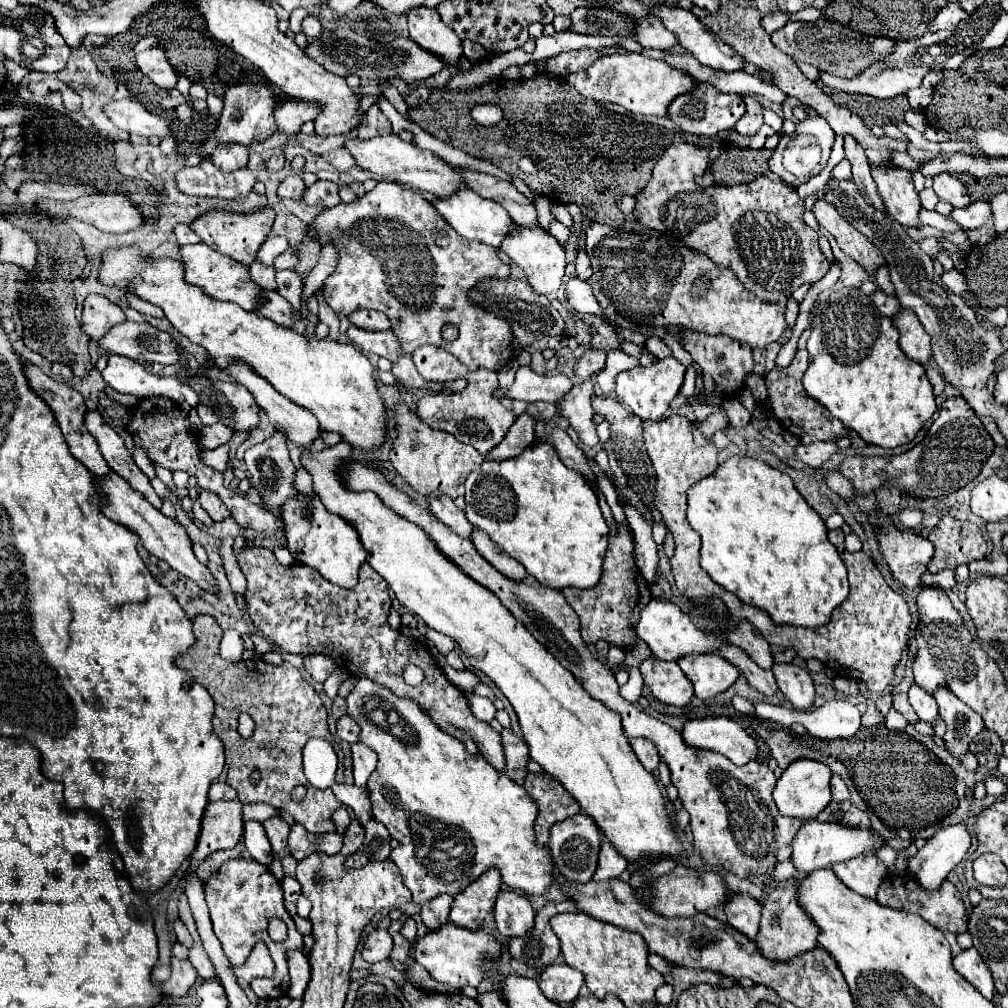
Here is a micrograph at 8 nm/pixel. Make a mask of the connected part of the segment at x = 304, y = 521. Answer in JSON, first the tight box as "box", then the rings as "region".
{"box":[280,492,368,588],"region":[[[300,492],[296,498],[288,498],[288,502],[280,508],[280,518],[284,522],[284,536],[288,542],[290,554],[302,562],[318,570],[328,582],[354,588],[358,582],[358,568],[368,560],[368,550],[362,546],[356,528],[338,514],[332,514],[324,508],[318,494],[306,496]]]}

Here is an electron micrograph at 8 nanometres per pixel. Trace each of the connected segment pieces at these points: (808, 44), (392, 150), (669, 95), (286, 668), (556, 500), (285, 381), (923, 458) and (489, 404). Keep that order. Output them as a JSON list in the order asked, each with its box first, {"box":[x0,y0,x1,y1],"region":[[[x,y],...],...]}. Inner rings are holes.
[{"box":[772,18,894,78],"region":[[[820,18],[818,22],[788,22],[786,26],[782,26],[772,34],[772,42],[790,58],[798,62],[806,62],[818,68],[820,72],[828,72],[842,78],[854,78],[862,74],[862,70],[866,70],[870,62],[876,62],[878,58],[886,58],[886,54],[894,50],[894,40],[890,38],[866,36],[828,18]]]},{"box":[342,134,464,196],"region":[[[394,134],[376,136],[376,138],[368,138],[368,140],[352,138],[352,140],[346,140],[342,148],[346,148],[352,154],[352,158],[356,160],[356,164],[362,170],[378,174],[390,182],[400,182],[404,186],[430,192],[432,196],[446,196],[446,194],[452,194],[452,190],[464,186],[464,182],[460,182],[460,176],[440,156],[436,156],[428,150],[420,150],[412,142],[404,142]]]},{"box":[568,54,696,116],"region":[[[610,54],[602,56],[594,66],[580,70],[578,74],[570,74],[568,82],[586,98],[596,102],[614,102],[636,114],[652,114],[652,116],[668,116],[668,106],[680,94],[692,92],[696,88],[696,80],[682,70],[668,66],[664,60],[652,60],[644,54]]]},{"box":[178,614,342,834],"region":[[[206,614],[196,616],[194,618],[194,634],[196,634],[196,644],[178,660],[178,666],[188,670],[192,674],[192,678],[198,684],[202,684],[214,700],[216,710],[212,716],[212,724],[214,724],[216,736],[222,740],[224,750],[226,750],[226,764],[228,764],[226,782],[238,792],[238,800],[244,804],[246,802],[264,802],[264,804],[270,804],[278,810],[286,810],[308,832],[314,832],[314,834],[334,832],[336,828],[332,822],[332,812],[336,808],[340,808],[342,804],[336,800],[332,790],[318,790],[318,788],[310,786],[304,772],[302,772],[302,748],[308,742],[308,738],[312,738],[312,736],[332,738],[330,730],[328,730],[328,722],[326,722],[326,708],[324,708],[320,696],[316,694],[316,690],[308,684],[308,680],[302,676],[302,672],[288,662],[284,662],[280,666],[272,666],[264,660],[246,660],[246,662],[242,660],[238,664],[230,664],[230,662],[222,660],[222,656],[218,654],[222,628],[216,624],[216,620],[212,616],[206,616]],[[238,712],[248,712],[256,722],[256,730],[248,740],[242,740],[236,732]],[[254,770],[260,770],[260,774],[262,774],[262,778],[256,786],[252,786],[252,782],[250,782],[250,774]],[[296,784],[304,784],[308,788],[308,794],[306,794],[304,802],[300,802],[300,804],[292,802],[292,798],[290,798],[292,788]]]},{"box":[464,442,610,590],"region":[[[536,442],[536,444],[528,446],[524,450],[524,454],[520,454],[514,460],[506,460],[506,462],[484,462],[480,466],[480,470],[476,470],[474,474],[468,476],[464,498],[466,498],[466,516],[468,516],[470,524],[474,524],[480,530],[484,530],[494,544],[498,544],[504,552],[508,552],[512,558],[516,558],[526,568],[526,572],[530,576],[534,576],[542,586],[548,586],[548,588],[554,588],[554,590],[562,590],[562,588],[568,588],[568,586],[574,586],[574,588],[592,588],[592,586],[598,584],[598,580],[602,576],[602,560],[604,560],[604,554],[606,554],[610,528],[606,526],[606,520],[602,516],[602,510],[598,506],[598,498],[596,498],[594,490],[590,486],[586,486],[586,482],[582,482],[582,478],[578,478],[578,474],[574,474],[574,470],[570,470],[570,468],[566,468],[562,464],[562,460],[558,458],[556,450],[550,444]]]},{"box":[98,246,386,452],"region":[[[138,246],[102,250],[98,282],[116,286],[160,306],[180,334],[208,350],[218,370],[228,368],[236,360],[248,364],[282,396],[310,410],[318,418],[322,430],[338,432],[354,448],[364,452],[374,452],[382,444],[386,416],[382,398],[376,392],[374,368],[352,344],[338,344],[330,338],[314,338],[308,344],[302,334],[278,326],[264,316],[260,318],[256,312],[246,312],[230,302],[206,298],[202,290],[184,280],[182,260],[154,258],[142,254]]]},{"box":[840,396,994,498],"region":[[[952,396],[944,400],[938,420],[930,426],[924,440],[916,444],[912,450],[890,458],[848,456],[842,462],[840,472],[854,484],[856,496],[874,492],[880,484],[890,480],[890,484],[900,484],[902,492],[912,492],[920,498],[928,498],[928,496],[940,498],[944,494],[960,490],[972,478],[976,478],[982,470],[982,464],[992,454],[992,450],[994,450],[994,442],[990,434],[984,430],[976,412],[962,396]]]},{"box":[418,368,516,454],"region":[[[478,368],[476,372],[468,374],[468,386],[452,396],[446,394],[428,394],[418,402],[418,416],[428,422],[428,426],[442,428],[450,432],[454,438],[474,446],[480,454],[488,454],[494,446],[498,446],[504,436],[508,434],[510,426],[516,420],[516,414],[504,408],[492,392],[498,388],[498,374],[494,370]]]}]

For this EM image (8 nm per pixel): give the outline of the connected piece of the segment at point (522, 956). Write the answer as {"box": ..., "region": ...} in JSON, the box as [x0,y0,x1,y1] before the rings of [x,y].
{"box":[510,900,580,968],"region":[[[564,900],[564,902],[552,902],[544,906],[542,910],[536,912],[534,928],[518,938],[510,940],[510,956],[518,958],[526,966],[534,968],[546,968],[556,962],[560,956],[560,940],[550,928],[550,918],[562,912],[580,912],[574,900]]]}

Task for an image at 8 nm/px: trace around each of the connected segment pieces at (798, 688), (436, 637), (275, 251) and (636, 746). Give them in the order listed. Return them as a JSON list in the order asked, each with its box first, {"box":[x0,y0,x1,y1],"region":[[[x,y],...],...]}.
[{"box":[772,662,814,710],"region":[[[776,662],[772,666],[774,678],[778,682],[780,692],[784,692],[784,696],[794,704],[794,708],[798,710],[808,710],[814,702],[814,682],[810,678],[810,674],[800,668],[798,664],[792,662]]]},{"box":[426,630,456,656],"region":[[[428,630],[426,632],[426,638],[438,648],[438,652],[442,652],[444,656],[448,654],[448,652],[452,652],[454,650],[454,646],[456,646],[456,642],[454,640],[450,640],[446,634],[440,634],[440,632],[436,632],[436,630]]]},{"box":[258,236,288,266],"region":[[[268,236],[266,242],[262,244],[262,250],[258,250],[258,260],[266,266],[272,266],[274,258],[280,256],[286,248],[288,248],[286,236]]]},{"box":[630,738,660,772],"region":[[[632,738],[630,746],[632,746],[634,754],[638,756],[638,760],[642,762],[642,766],[646,770],[654,772],[658,768],[658,762],[660,762],[658,760],[658,750],[656,750],[652,740],[648,740],[648,738]]]}]

